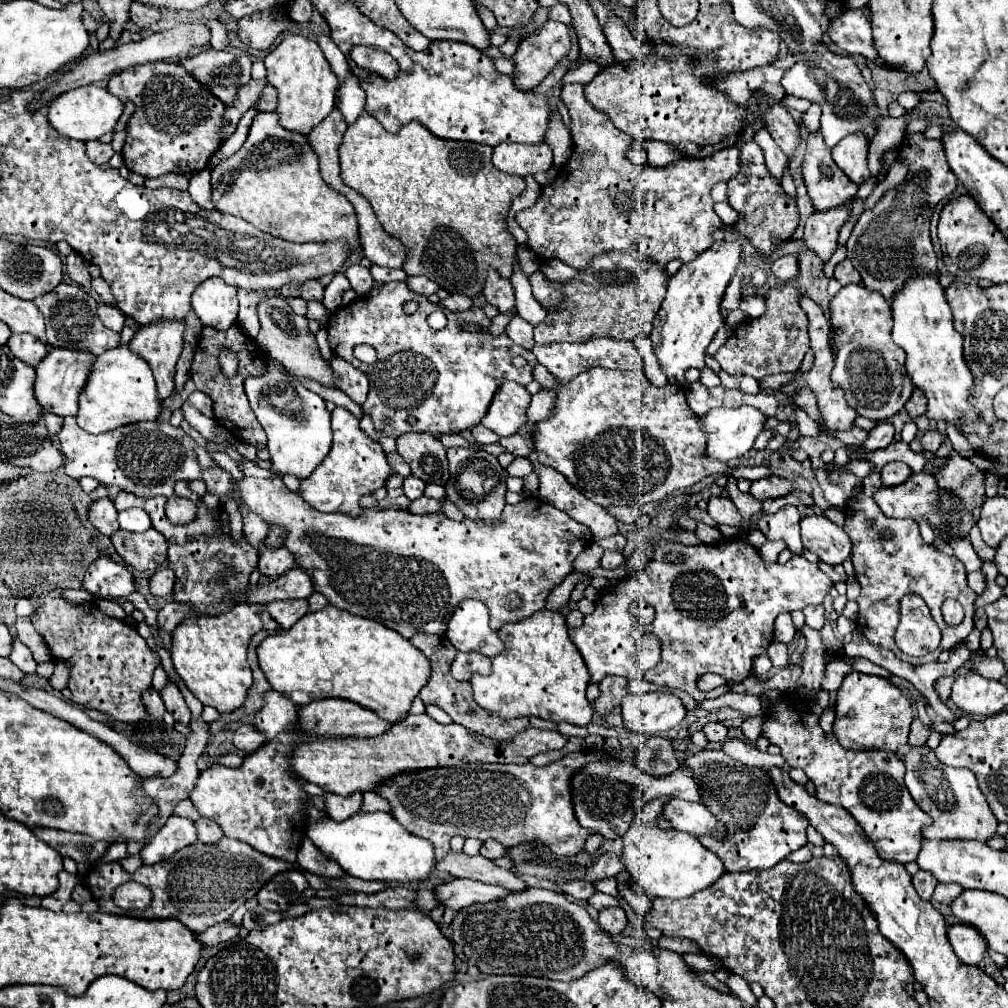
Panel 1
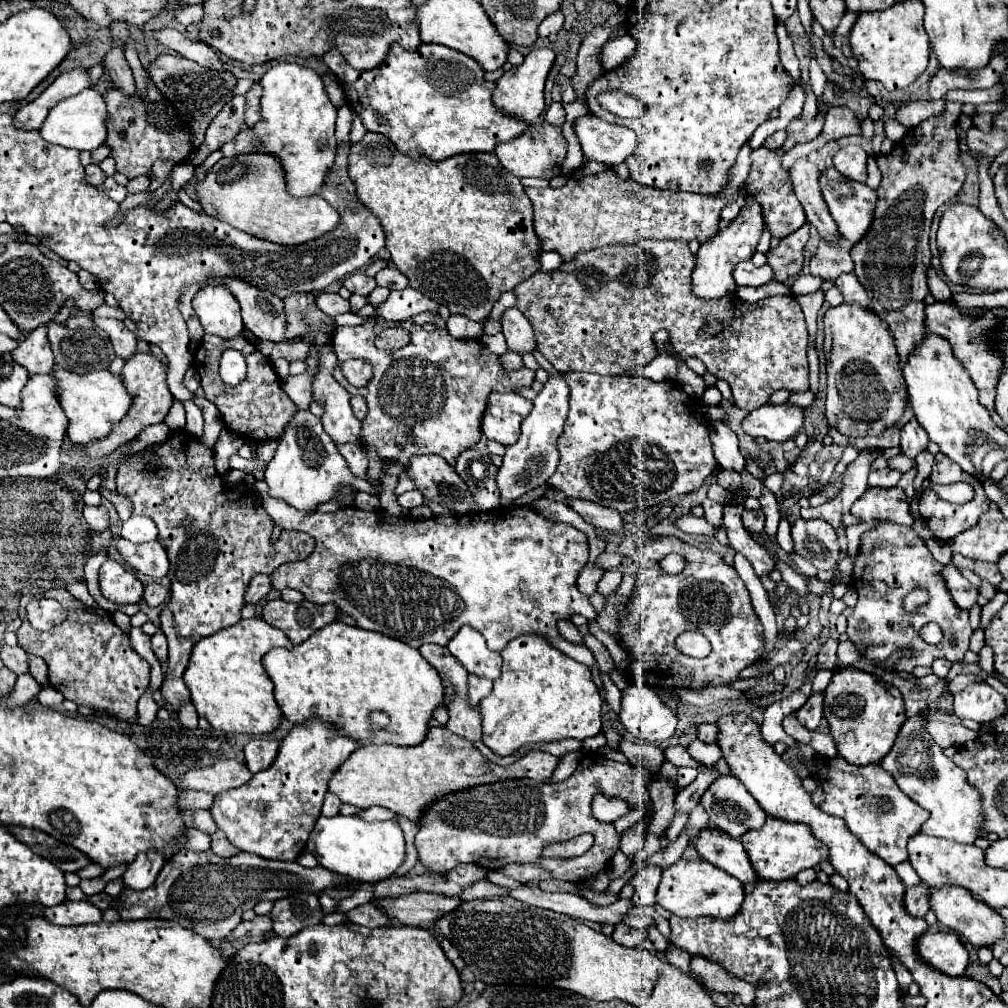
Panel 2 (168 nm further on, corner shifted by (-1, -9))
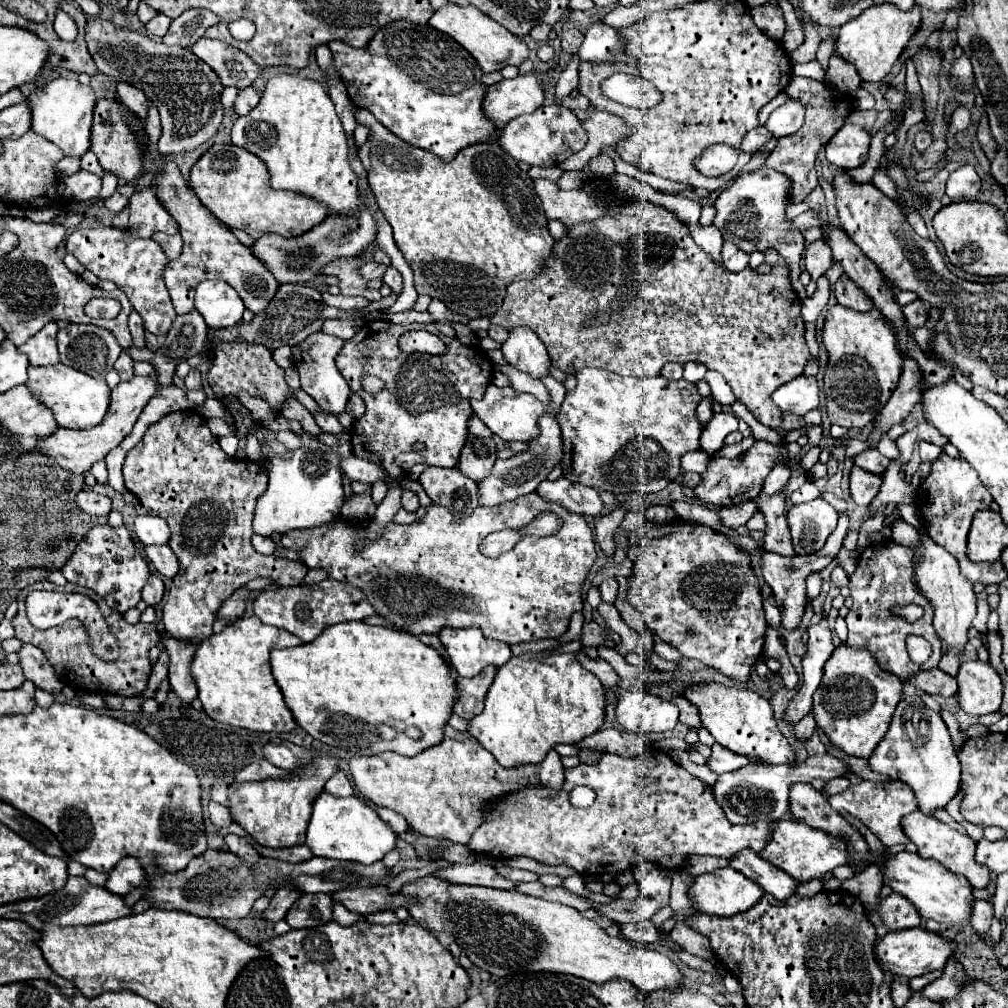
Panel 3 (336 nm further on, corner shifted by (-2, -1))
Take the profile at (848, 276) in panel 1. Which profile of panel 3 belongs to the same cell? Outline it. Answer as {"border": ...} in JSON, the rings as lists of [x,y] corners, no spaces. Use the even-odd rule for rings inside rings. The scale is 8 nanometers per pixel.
{"border":[[[841,275],[835,283],[835,297],[841,305],[857,311],[869,311],[873,307],[871,297],[867,297],[867,293],[863,293],[863,289],[859,289],[859,285],[855,285],[855,281],[851,281],[847,275]]]}

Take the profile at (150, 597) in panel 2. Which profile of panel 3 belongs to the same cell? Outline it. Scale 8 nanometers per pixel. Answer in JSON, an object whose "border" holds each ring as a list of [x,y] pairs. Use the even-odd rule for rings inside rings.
{"border":[[[151,575],[147,585],[143,587],[143,601],[151,607],[155,607],[163,599],[163,581],[157,575]]]}

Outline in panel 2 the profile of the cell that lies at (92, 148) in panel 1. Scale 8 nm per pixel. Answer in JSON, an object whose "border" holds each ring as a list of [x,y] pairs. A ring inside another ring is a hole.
{"border":[[[88,165],[88,167],[84,167],[84,179],[88,185],[100,187],[104,183],[104,173],[100,171],[98,165]]]}

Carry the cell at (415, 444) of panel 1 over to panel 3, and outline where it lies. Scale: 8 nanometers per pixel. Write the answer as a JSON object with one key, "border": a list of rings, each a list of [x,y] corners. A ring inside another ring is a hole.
{"border":[[[427,467],[419,483],[433,503],[451,509],[455,517],[467,517],[479,505],[477,483],[469,477],[463,477],[457,467]]]}

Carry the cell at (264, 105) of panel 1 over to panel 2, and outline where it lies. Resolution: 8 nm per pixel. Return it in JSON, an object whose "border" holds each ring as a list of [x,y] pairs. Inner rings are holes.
{"border":[[[254,83],[252,89],[246,93],[246,113],[244,113],[244,123],[252,127],[260,119],[260,97],[262,97],[262,87],[260,83]]]}

